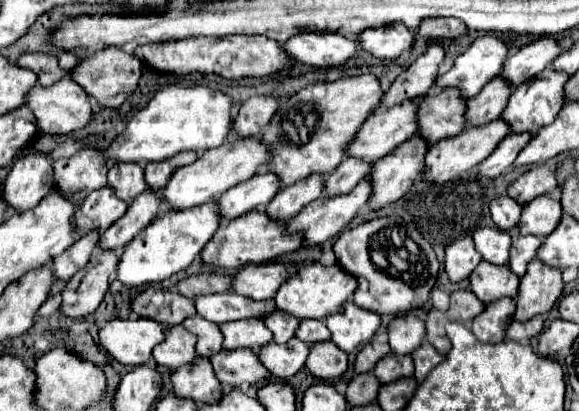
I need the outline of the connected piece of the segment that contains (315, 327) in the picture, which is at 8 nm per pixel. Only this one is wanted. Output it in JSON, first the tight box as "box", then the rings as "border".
{"box":[296,318,330,344],"border":[[[304,318],[304,320],[300,320],[296,336],[300,340],[308,342],[308,344],[330,340],[330,332],[328,332],[324,320],[316,320],[316,318]]]}

